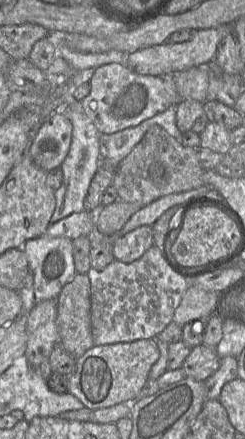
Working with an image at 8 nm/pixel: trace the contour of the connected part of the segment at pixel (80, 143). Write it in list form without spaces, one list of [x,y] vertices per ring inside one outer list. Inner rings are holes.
[[[70,92],[66,93],[66,101],[56,108],[56,113],[65,115],[71,121],[73,131],[70,150],[60,166],[63,171],[63,182],[55,190],[56,207],[50,224],[55,224],[72,214],[84,211],[84,201],[98,168],[114,167],[115,172],[117,165],[129,155],[152,125],[160,126],[178,141],[181,141],[183,135],[176,125],[176,106],[169,107],[135,127],[126,128],[113,134],[100,134],[93,122],[84,113],[81,102],[77,101]],[[101,159],[106,162],[105,165],[101,165]]]

